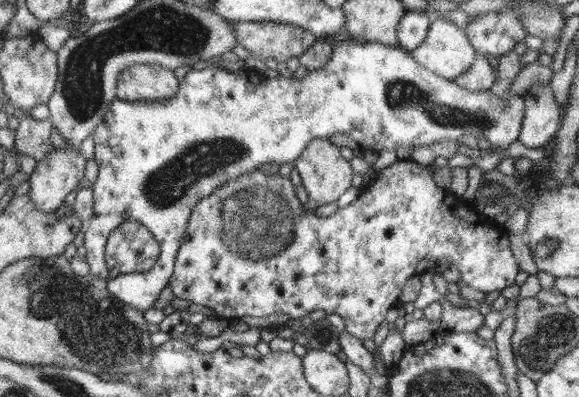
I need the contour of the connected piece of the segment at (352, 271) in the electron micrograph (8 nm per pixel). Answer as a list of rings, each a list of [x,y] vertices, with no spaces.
[[[398,158],[388,167],[375,172],[375,176],[372,185],[368,185],[367,188],[360,191],[360,195],[355,201],[352,201],[347,207],[339,208],[330,217],[318,217],[315,213],[304,211],[304,205],[296,198],[295,186],[289,177],[282,177],[279,174],[266,175],[258,169],[224,183],[224,187],[216,189],[212,195],[202,199],[193,210],[186,233],[180,241],[180,249],[176,253],[173,274],[169,281],[174,297],[210,307],[217,317],[227,318],[232,322],[239,321],[244,315],[270,317],[274,313],[282,313],[288,319],[304,319],[308,313],[322,309],[327,314],[340,315],[344,319],[345,331],[363,341],[364,339],[374,339],[379,325],[385,320],[386,313],[399,302],[400,293],[402,293],[406,281],[410,277],[420,276],[428,269],[435,269],[442,259],[444,261],[448,259],[450,265],[455,264],[460,271],[459,281],[476,291],[488,294],[491,291],[501,291],[501,289],[515,284],[516,275],[520,269],[512,253],[512,248],[510,248],[510,240],[508,240],[510,232],[504,225],[500,227],[496,221],[479,213],[473,203],[466,203],[462,197],[454,196],[452,191],[440,188],[432,179],[427,167],[416,163],[411,158]]]

